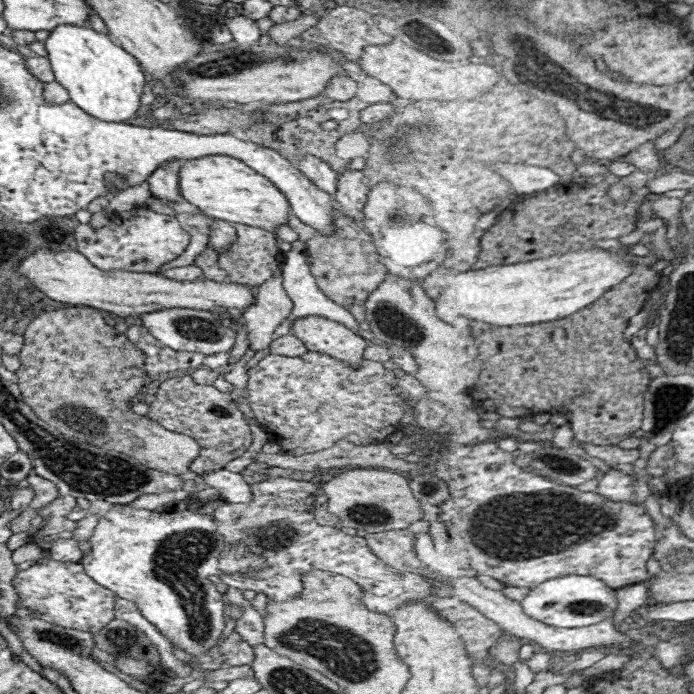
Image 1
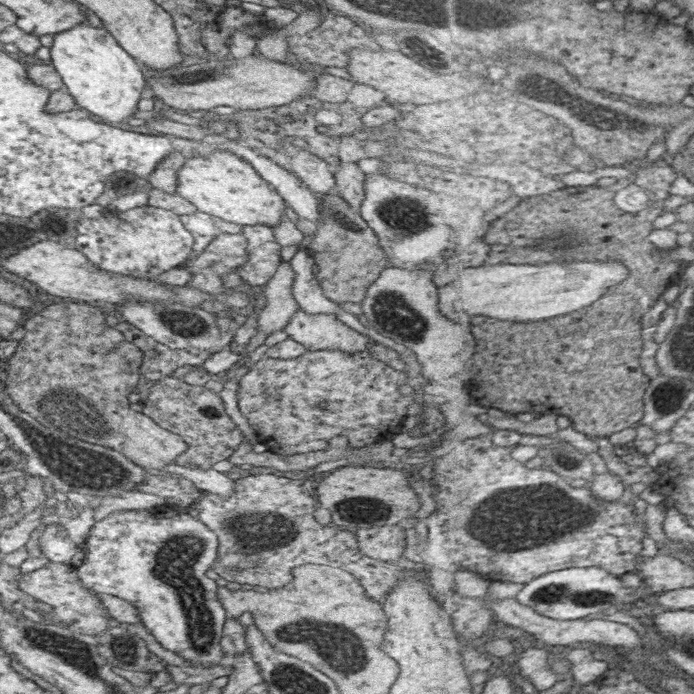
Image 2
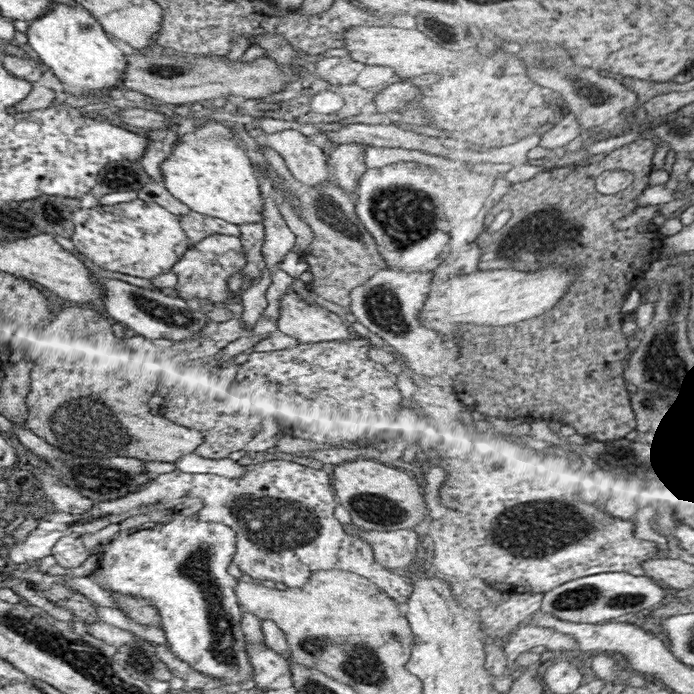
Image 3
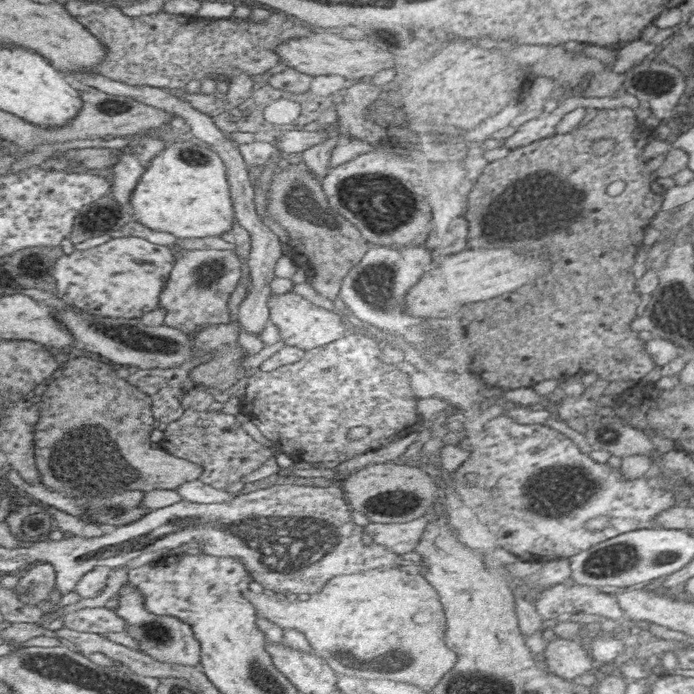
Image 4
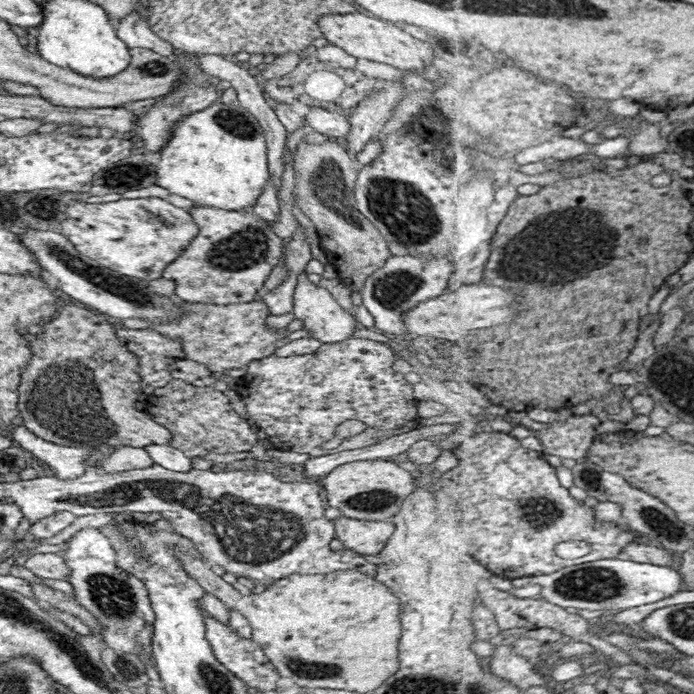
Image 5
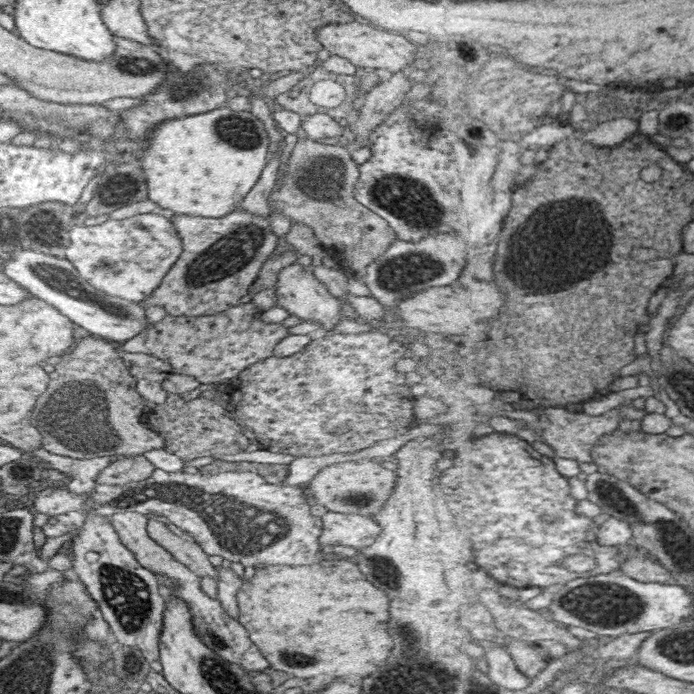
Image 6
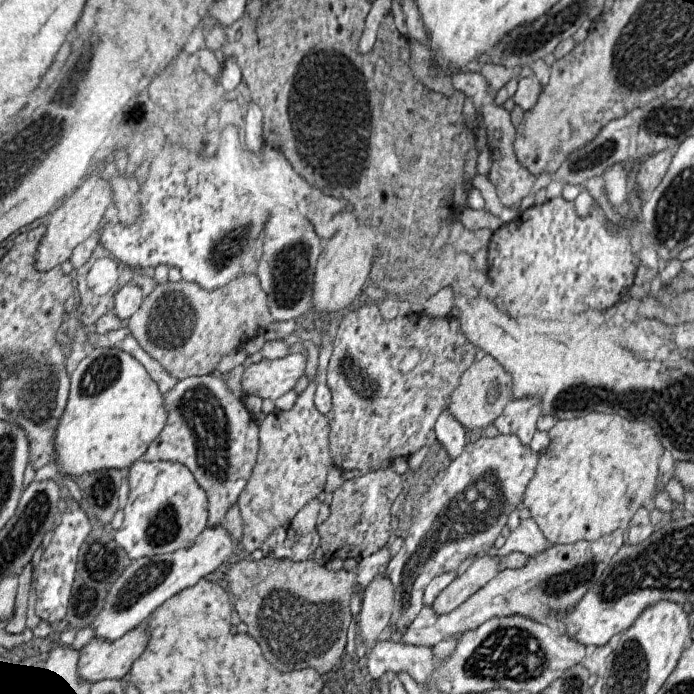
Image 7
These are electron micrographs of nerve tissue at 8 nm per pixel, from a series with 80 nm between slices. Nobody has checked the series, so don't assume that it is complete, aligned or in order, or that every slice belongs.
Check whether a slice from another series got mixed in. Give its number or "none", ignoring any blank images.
none

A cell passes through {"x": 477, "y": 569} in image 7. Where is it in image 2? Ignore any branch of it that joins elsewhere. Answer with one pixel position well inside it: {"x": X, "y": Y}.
{"x": 323, "y": 617}

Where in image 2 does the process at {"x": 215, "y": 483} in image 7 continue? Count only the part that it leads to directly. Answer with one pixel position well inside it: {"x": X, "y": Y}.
{"x": 226, "y": 252}

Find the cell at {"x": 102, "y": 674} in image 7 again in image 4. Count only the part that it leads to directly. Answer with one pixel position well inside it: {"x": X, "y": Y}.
{"x": 19, "y": 317}

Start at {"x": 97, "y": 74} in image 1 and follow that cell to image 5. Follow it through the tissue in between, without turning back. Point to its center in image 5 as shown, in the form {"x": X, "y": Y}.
{"x": 78, "y": 36}

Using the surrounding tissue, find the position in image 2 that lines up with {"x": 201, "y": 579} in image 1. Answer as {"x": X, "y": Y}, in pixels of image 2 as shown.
{"x": 199, "y": 577}

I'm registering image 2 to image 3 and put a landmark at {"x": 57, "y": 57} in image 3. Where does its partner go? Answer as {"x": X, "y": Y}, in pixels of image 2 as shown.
{"x": 75, "y": 67}

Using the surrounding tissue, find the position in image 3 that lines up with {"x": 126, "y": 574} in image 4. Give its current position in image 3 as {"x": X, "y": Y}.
{"x": 103, "y": 542}

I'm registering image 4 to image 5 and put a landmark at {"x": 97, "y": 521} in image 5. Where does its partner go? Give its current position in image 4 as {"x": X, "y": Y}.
{"x": 131, "y": 567}

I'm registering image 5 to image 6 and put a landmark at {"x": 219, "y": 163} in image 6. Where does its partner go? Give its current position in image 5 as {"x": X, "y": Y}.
{"x": 221, "y": 153}

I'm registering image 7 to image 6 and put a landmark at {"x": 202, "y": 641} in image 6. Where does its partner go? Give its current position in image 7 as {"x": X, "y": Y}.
{"x": 575, "y": 591}

